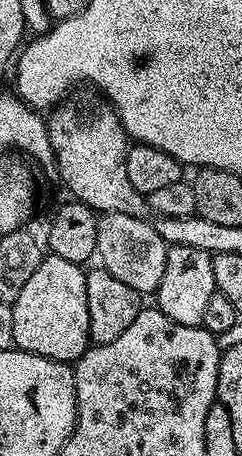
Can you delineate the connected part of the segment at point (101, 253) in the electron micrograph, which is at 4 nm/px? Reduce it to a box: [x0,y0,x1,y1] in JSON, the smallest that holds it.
[96,213,168,293]

